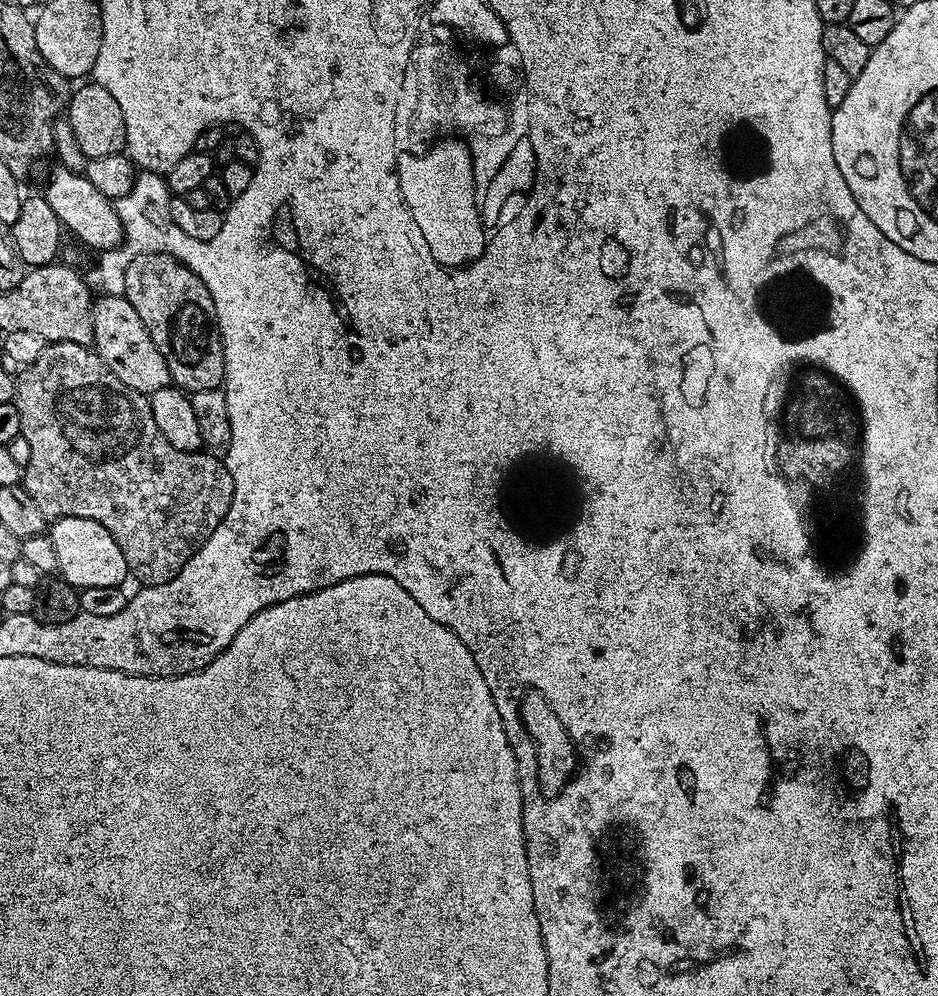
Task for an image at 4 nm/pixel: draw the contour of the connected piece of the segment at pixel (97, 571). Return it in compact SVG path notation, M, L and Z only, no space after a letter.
M59 517L51 525L50 535L54 542L54 554L58 554L59 575L67 584L81 590L88 587L121 587L130 573L126 566L126 558L122 558L122 550L118 550L118 542L110 538L110 530L106 526L98 526L90 518Z

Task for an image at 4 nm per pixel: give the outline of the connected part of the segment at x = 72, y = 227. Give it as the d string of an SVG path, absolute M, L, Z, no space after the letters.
M61 166L54 168L48 176L48 185L42 188L42 194L50 202L50 210L58 214L61 225L93 250L119 247L124 238L124 230L116 213L115 203L94 190L94 186L90 186L84 175L72 173Z

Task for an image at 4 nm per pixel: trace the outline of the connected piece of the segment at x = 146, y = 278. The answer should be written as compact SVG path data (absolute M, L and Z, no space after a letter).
M144 253L134 258L126 268L126 286L124 296L138 310L142 326L154 338L154 346L162 350L166 366L172 375L172 384L191 394L198 390L220 388L224 382L224 343L220 341L220 328L216 325L216 307L210 298L210 290L194 274L191 267L176 260L173 254Z

